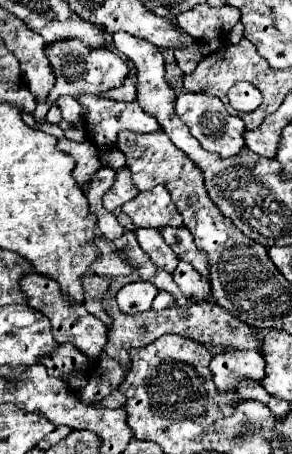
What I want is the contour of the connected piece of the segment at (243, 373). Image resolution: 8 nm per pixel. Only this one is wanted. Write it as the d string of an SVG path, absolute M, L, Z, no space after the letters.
M255 350L219 352L211 360L211 370L217 390L231 392L237 390L237 382L245 378L261 382L261 378L265 378L265 358Z

